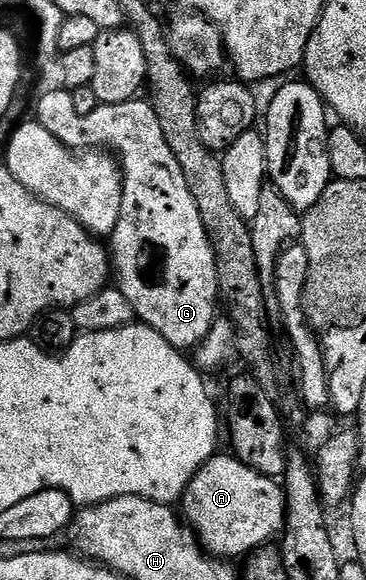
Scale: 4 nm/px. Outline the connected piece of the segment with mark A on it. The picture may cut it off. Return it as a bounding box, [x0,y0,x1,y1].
[181,455,287,558]

